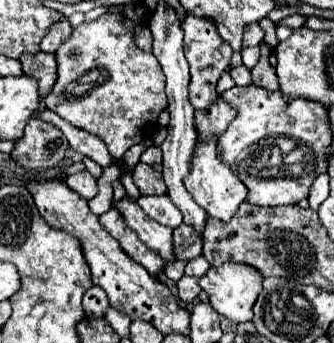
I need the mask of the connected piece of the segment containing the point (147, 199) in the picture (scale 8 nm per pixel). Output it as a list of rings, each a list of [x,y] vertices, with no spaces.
[[[140,195],[138,205],[144,209],[146,215],[156,219],[160,225],[174,229],[182,223],[182,213],[168,199],[168,195]]]

